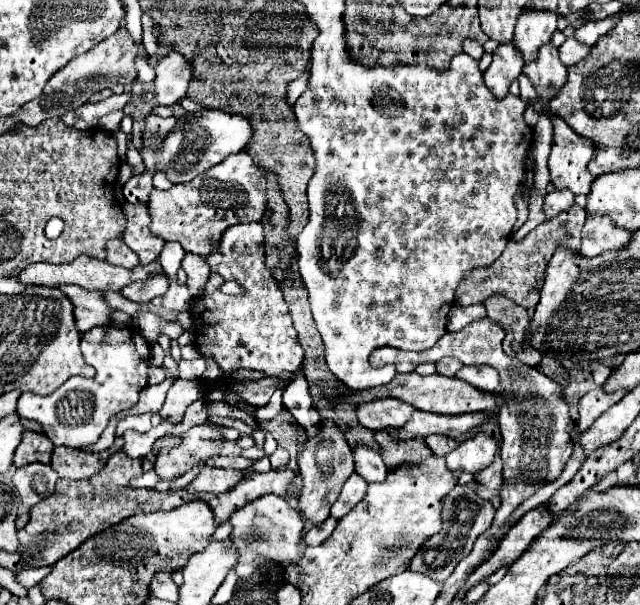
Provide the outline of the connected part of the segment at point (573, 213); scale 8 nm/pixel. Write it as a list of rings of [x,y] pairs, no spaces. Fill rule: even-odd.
[[[574,204],[570,210],[560,212],[552,220],[536,226],[526,238],[518,242],[510,240],[502,256],[490,268],[474,270],[468,278],[464,278],[464,282],[456,290],[456,302],[462,306],[468,306],[468,304],[486,302],[494,294],[502,294],[504,298],[510,298],[512,302],[524,306],[526,310],[534,310],[542,290],[546,266],[554,256],[556,248],[560,244],[574,244],[574,252],[580,252],[580,230],[584,226],[584,220],[586,220],[584,208]]]

